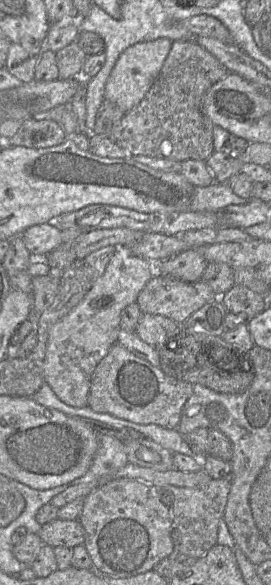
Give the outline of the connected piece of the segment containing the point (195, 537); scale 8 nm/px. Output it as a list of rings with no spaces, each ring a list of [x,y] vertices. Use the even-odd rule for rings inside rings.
[[[128,463],[115,473],[115,478],[143,481],[158,489],[168,489],[173,494],[170,507],[173,523],[172,541],[180,554],[198,559],[217,544],[218,526],[223,519],[231,489],[229,479],[214,479],[204,470],[183,472],[178,470],[157,471]]]

